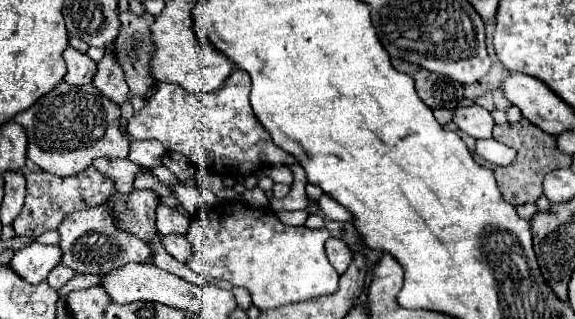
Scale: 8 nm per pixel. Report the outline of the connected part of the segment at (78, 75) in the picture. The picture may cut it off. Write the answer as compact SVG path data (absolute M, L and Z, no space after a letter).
M66 47L62 57L64 57L66 67L68 67L68 73L64 77L64 81L68 85L82 87L82 85L92 83L92 77L94 77L94 73L98 69L96 69L96 63L88 55L84 55L84 53L80 53L80 51L72 49L72 47Z

